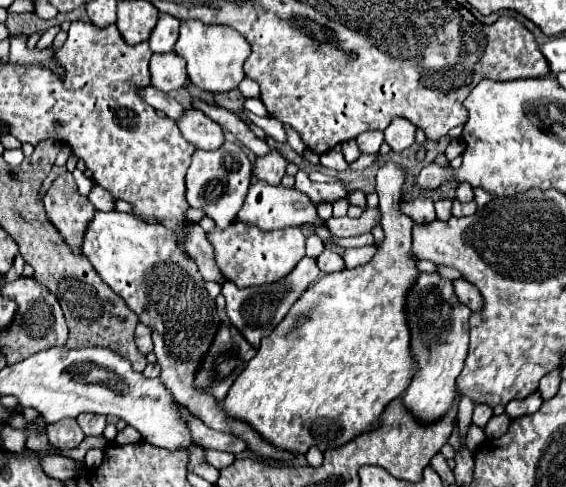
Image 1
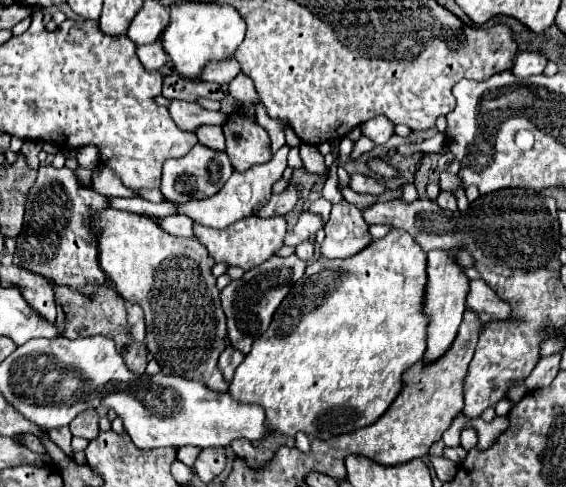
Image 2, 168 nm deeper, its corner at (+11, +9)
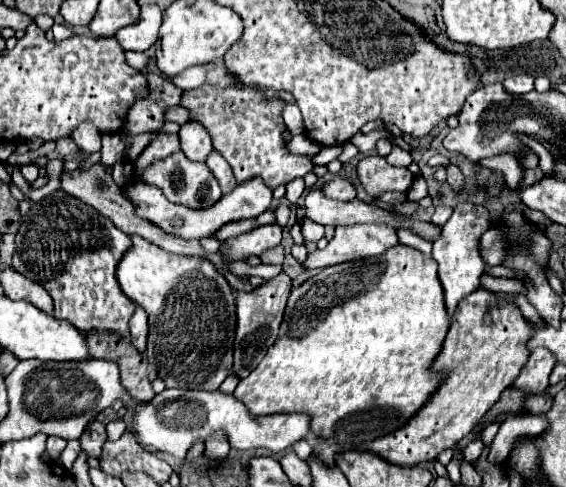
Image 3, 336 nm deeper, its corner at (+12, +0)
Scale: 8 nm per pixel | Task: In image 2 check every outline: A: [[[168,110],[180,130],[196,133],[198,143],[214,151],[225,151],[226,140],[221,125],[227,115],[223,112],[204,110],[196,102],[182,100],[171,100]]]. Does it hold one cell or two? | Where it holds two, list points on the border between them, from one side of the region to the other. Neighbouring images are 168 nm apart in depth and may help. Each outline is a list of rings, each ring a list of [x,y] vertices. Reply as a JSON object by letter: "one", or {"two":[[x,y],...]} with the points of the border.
{"A":{"two":[[220,126],[206,124],[201,126],[196,133]]}}

